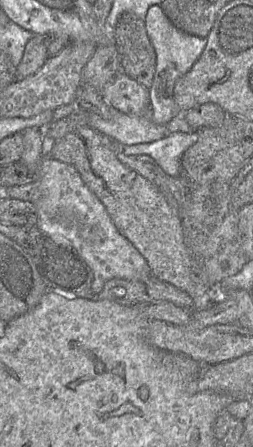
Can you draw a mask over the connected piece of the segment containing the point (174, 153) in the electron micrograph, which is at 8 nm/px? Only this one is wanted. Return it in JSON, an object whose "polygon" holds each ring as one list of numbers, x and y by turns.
{"polygon":[[193,130,190,133,169,133,163,138,150,143,116,144,116,153,122,152,126,156,148,155,166,174,172,177,181,177,182,155,197,141,197,138,198,130]]}

